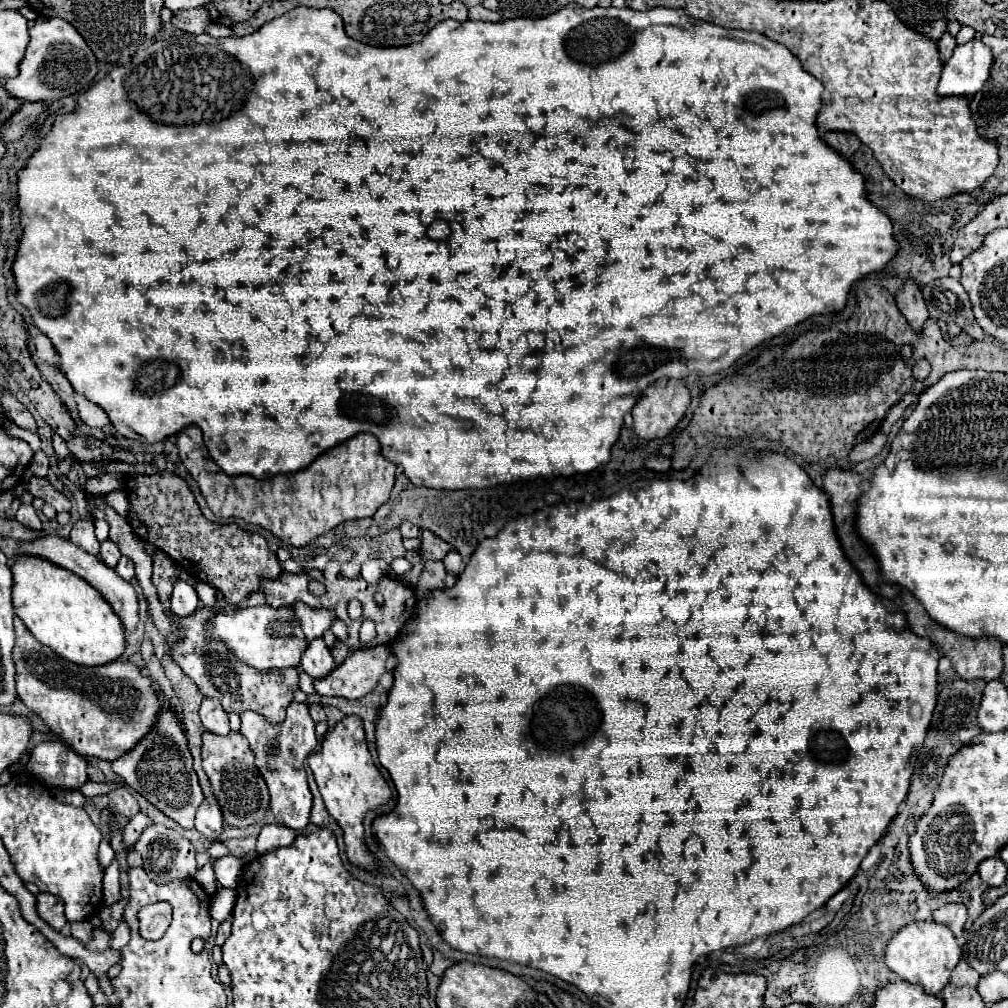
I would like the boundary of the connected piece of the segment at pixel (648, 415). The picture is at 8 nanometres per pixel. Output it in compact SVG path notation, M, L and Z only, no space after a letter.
M661 379L645 389L633 407L633 431L641 439L669 435L671 429L683 419L687 407L689 391L685 381Z

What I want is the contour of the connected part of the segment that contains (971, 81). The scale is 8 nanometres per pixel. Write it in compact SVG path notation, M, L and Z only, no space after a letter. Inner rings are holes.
M971 39L965 45L957 45L951 59L943 65L937 93L973 95L989 79L991 67L993 51L981 39Z

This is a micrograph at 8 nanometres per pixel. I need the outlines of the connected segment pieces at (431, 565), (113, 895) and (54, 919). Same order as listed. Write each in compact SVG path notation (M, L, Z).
M425 561L423 573L417 581L417 593L429 593L433 589L445 587L445 563L443 561Z
M116 858L105 869L103 897L105 897L105 905L113 905L119 901L119 863Z
M49 893L37 895L37 913L43 921L47 921L55 931L61 931L61 927L67 923L67 917L63 913L63 901Z

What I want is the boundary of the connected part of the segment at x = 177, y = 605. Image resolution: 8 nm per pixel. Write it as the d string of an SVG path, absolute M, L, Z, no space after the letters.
M177 581L171 595L171 613L175 613L177 617L189 617L195 613L197 607L199 607L197 591L189 583Z

